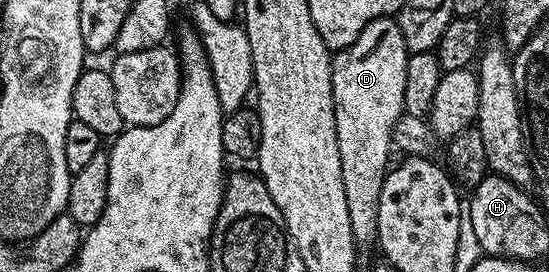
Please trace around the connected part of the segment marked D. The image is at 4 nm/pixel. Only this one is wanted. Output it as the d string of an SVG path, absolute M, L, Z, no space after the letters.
M384 17L375 19L369 25L365 25L365 29L361 29L361 33L357 37L357 41L353 41L353 45L349 45L343 51L338 52L331 60L331 80L333 81L333 105L335 106L335 120L337 121L337 145L341 153L341 181L345 181L345 205L349 205L349 221L353 229L353 237L356 244L360 248L367 247L376 242L379 230L377 229L377 209L381 201L381 185L383 179L387 176L389 170L389 162L387 158L393 155L393 144L391 142L391 129L397 125L397 121L405 112L403 110L403 94L405 93L405 65L407 64L408 49L405 45L405 37L401 37L401 29L398 22L394 18Z

